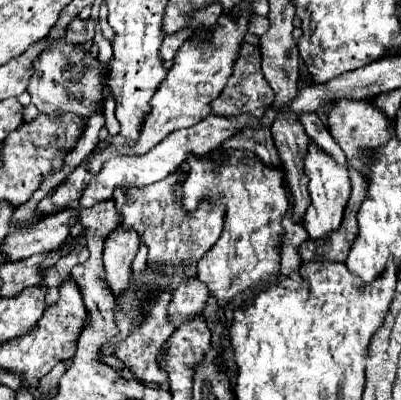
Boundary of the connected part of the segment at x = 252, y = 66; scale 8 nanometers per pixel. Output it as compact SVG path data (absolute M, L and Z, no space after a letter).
M245 42L241 46L239 58L237 58L237 66L233 68L233 76L229 78L225 90L213 100L213 114L219 116L237 116L237 114L253 114L253 116L261 116L273 102L273 90L271 86L265 82L265 76L261 74L261 50L257 44L249 44Z

